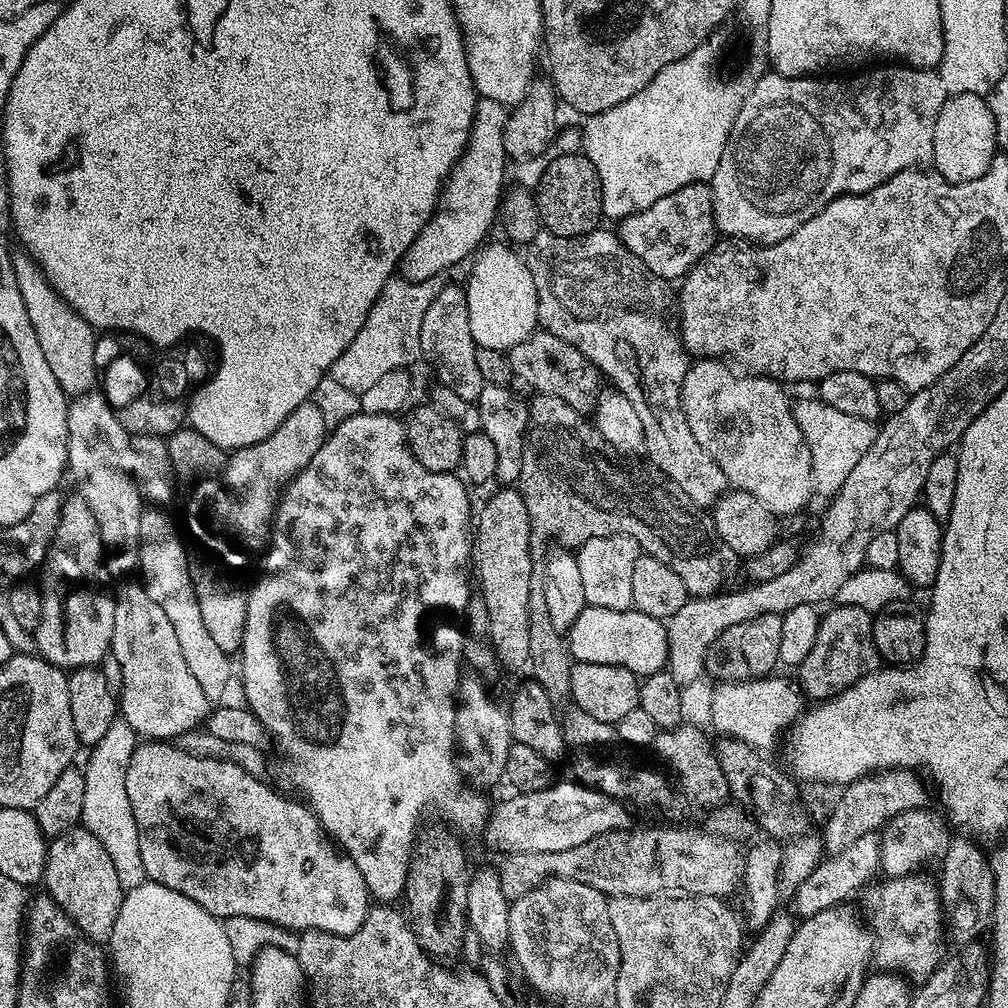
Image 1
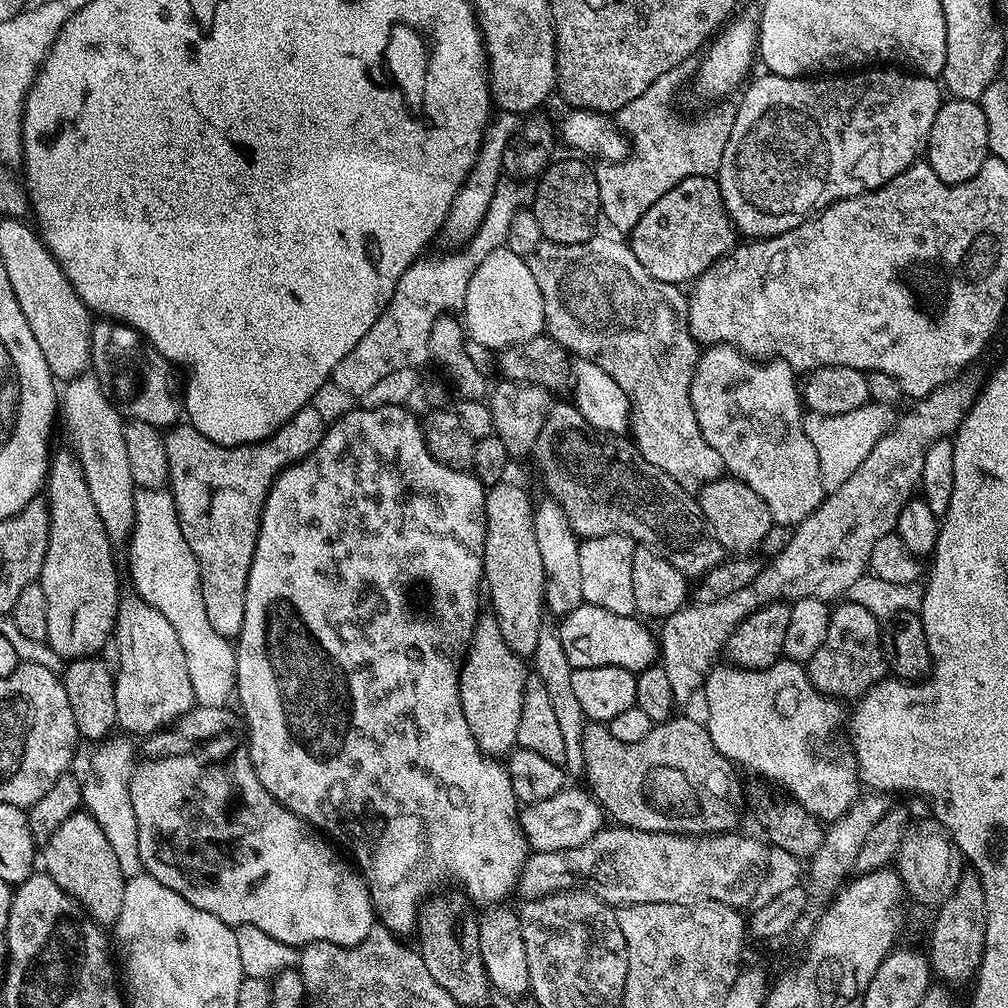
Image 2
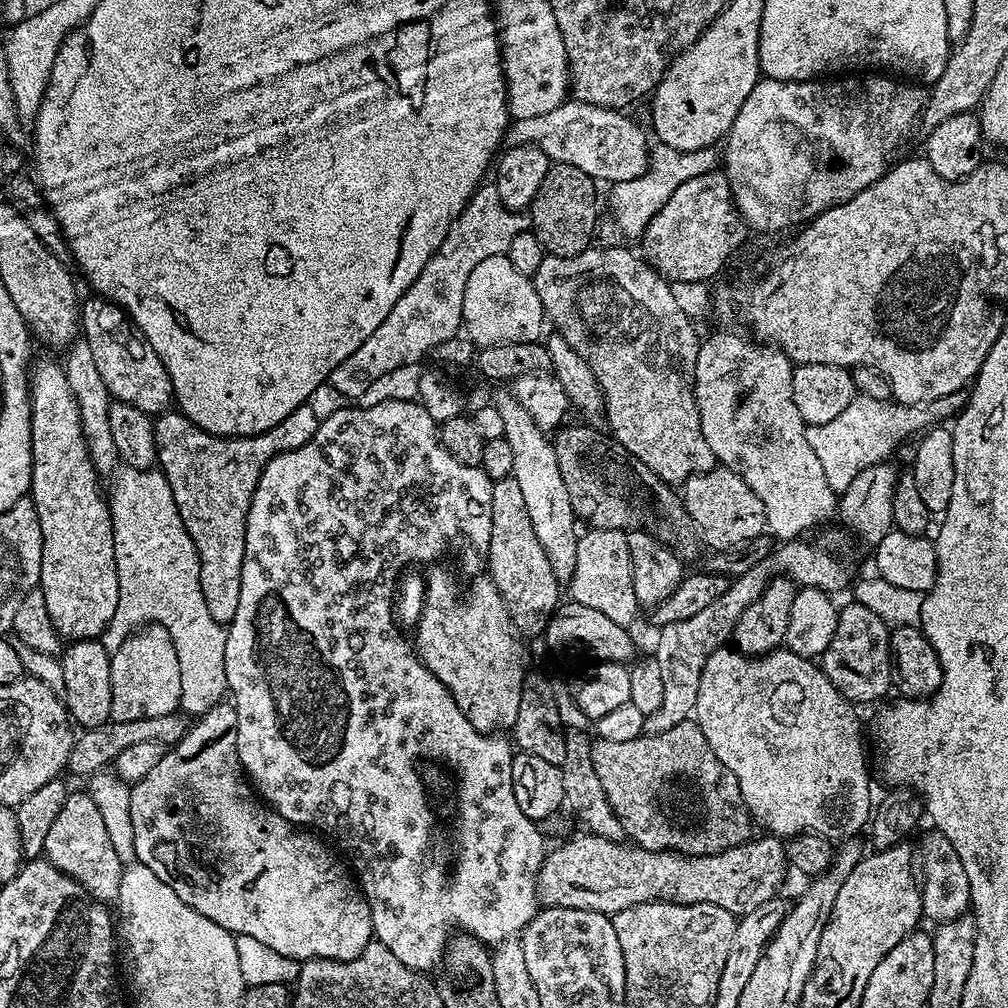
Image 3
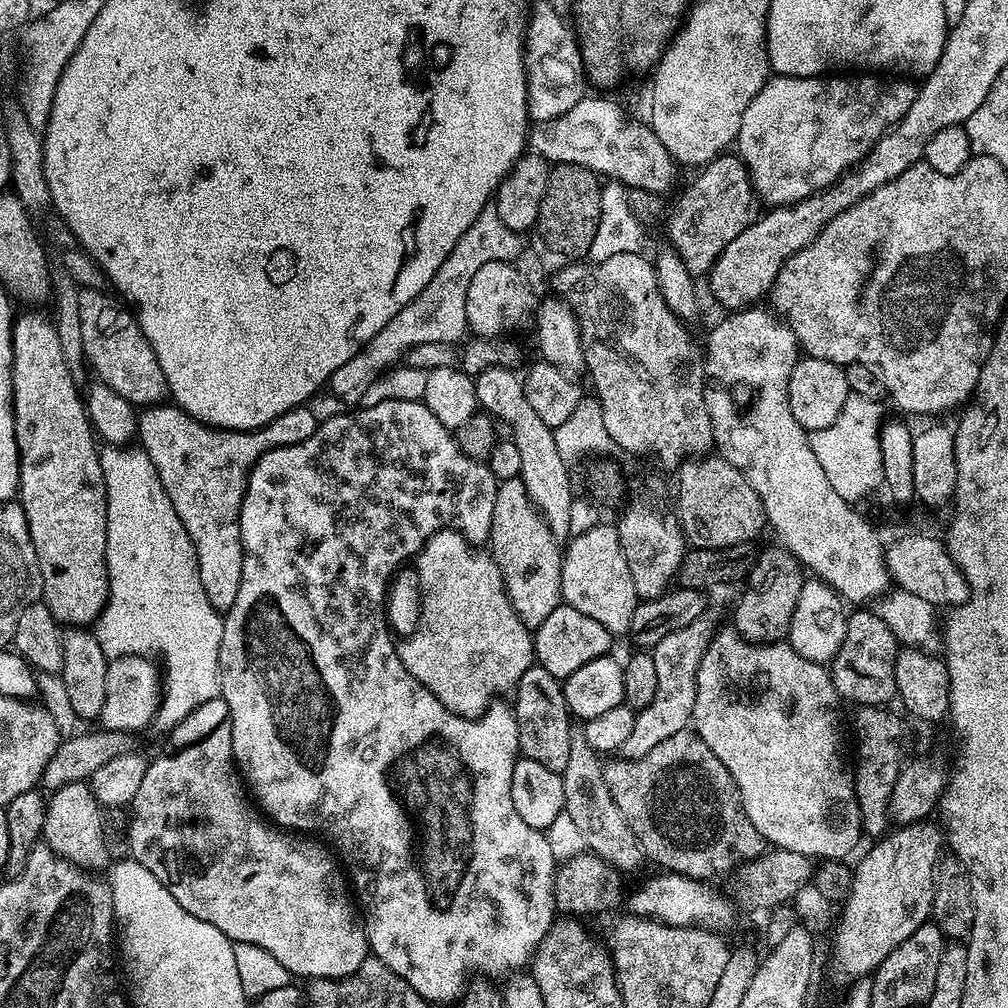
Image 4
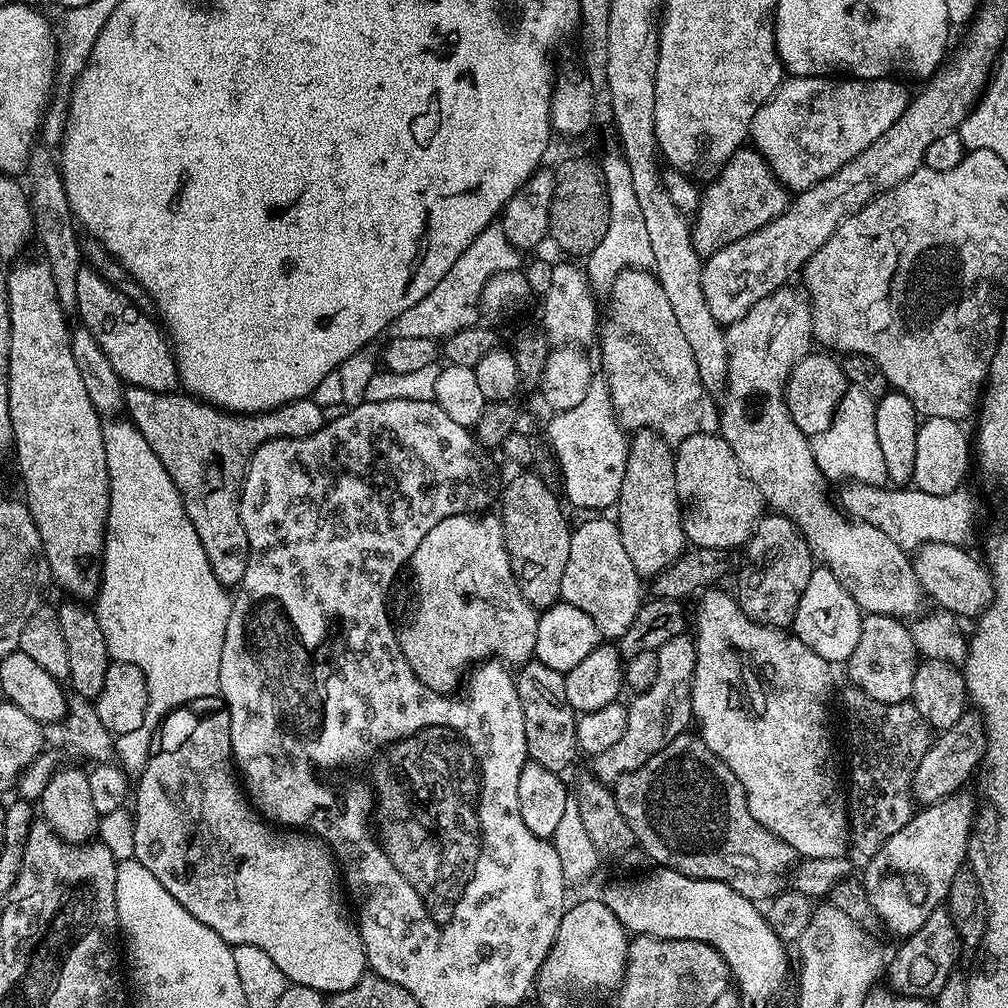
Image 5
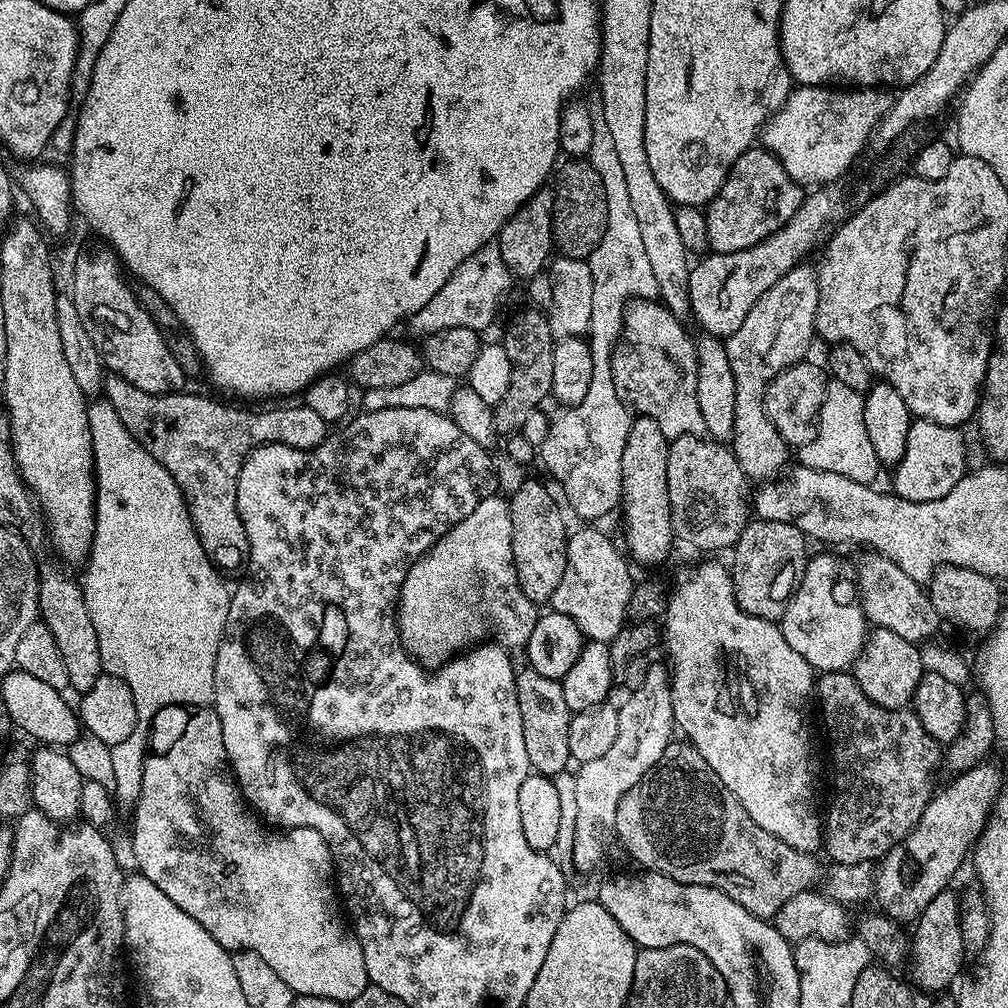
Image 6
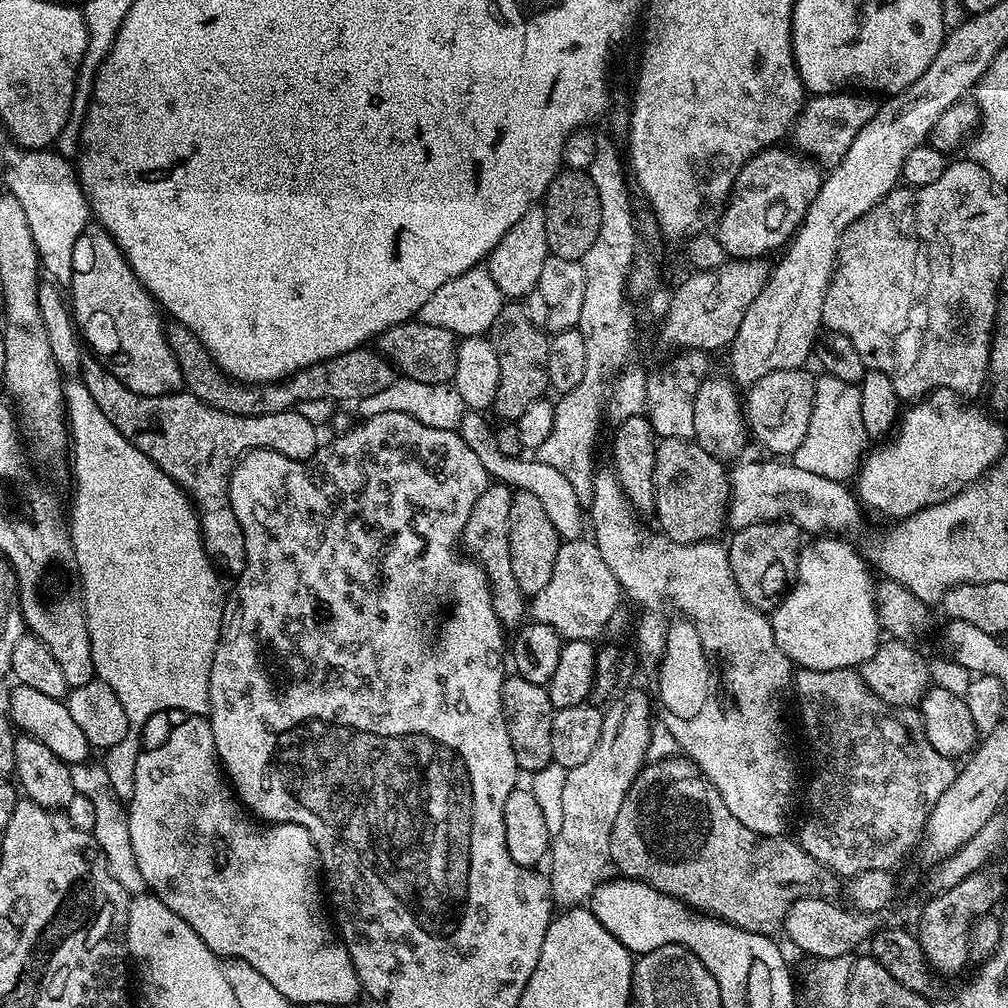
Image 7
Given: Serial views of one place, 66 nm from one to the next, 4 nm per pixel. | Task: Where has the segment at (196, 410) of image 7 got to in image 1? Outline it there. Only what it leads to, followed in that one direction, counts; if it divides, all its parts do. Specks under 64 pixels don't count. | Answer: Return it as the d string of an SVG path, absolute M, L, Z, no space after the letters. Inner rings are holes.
M309 402L298 410L294 410L294 414L290 414L290 418L286 418L286 422L282 422L282 426L278 426L278 430L274 430L274 434L270 434L270 438L266 438L254 446L231 450L219 448L214 446L214 442L202 438L202 434L198 434L191 426L179 428L174 435L167 437L172 469L176 472L179 483L183 487L184 484L188 487L188 493L184 496L182 524L194 524L194 526L196 524L224 524L227 530L224 533L225 538L231 539L236 544L236 552L242 554L247 563L242 564L242 570L236 572L238 574L238 590L232 587L228 588L228 580L218 578L216 570L212 570L208 566L200 568L200 580L192 582L200 608L203 608L207 628L211 629L218 649L224 653L236 654L240 651L240 643L244 637L246 606L248 605L248 598L245 595L246 573L253 563L255 552L259 553L268 543L272 530L272 517L276 514L280 494L284 491L288 481L294 479L312 461L314 454L318 454L318 450L324 439L328 437L329 431L330 429L325 419L322 418L318 406Z

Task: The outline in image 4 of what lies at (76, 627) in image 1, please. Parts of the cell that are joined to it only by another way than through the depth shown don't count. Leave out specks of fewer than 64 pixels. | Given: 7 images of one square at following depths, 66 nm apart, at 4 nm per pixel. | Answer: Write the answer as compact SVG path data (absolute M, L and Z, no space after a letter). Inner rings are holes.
M24 312L12 322L12 413L16 419L16 441L20 451L20 490L18 503L24 509L30 536L34 542L34 550L38 554L38 566L42 574L44 591L43 603L48 605L50 614L54 614L57 622L64 626L92 626L102 614L108 601L108 571L106 570L106 482L102 474L100 461L101 449L96 448L98 437L88 418L85 397L76 389L77 377L68 369L66 358L62 354L62 342L58 342L56 325L40 312Z

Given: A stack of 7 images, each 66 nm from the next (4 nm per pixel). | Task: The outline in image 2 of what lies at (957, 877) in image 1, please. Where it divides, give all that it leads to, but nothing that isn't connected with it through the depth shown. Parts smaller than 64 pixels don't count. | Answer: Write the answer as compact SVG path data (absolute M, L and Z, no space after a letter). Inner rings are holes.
M973 872L965 873L956 884L954 894L940 905L935 916L928 949L933 975L948 984L969 981L980 966L985 946L985 894L979 876Z

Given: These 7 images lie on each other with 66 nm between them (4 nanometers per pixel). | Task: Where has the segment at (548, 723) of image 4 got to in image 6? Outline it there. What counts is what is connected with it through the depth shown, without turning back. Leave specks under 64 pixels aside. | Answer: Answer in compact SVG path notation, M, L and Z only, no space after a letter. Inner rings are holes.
M521 667L516 674L516 697L522 716L522 738L526 738L528 767L533 773L556 778L570 764L568 727L573 718L566 706L566 698L562 698L560 681L546 678L546 674L538 674L530 667Z

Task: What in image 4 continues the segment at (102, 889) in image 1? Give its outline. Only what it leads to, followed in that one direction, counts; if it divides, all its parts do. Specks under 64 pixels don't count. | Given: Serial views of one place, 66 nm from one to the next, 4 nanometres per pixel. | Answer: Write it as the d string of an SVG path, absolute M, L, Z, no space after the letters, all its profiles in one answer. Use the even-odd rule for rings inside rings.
M85 781L70 782L53 791L46 800L46 822L44 823L43 843L54 854L66 858L72 864L85 870L107 869L108 844L104 841L104 816L102 805L96 800L91 787Z

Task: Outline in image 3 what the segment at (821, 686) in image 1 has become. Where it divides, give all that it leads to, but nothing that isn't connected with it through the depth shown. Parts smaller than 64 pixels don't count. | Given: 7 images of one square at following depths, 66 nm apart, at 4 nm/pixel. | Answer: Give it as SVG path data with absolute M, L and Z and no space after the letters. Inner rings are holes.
M855 602L839 609L838 626L834 630L834 638L824 651L822 667L826 678L842 695L852 701L853 705L872 704L875 700L883 701L889 691L894 688L892 674L892 655L890 654L890 628L882 618L868 610L866 606Z

